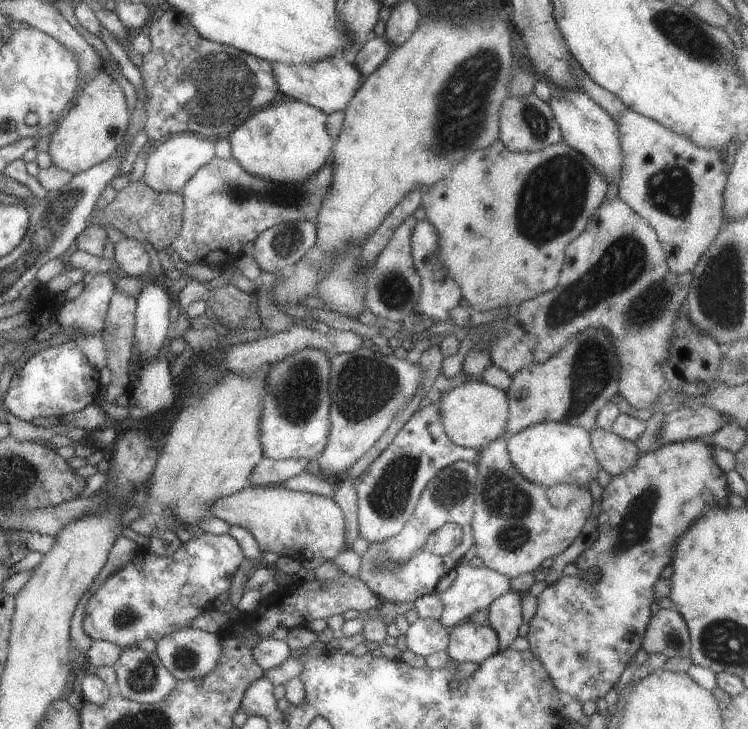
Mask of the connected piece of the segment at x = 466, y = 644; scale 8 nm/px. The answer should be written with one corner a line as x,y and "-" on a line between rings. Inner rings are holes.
464,621
448,632
446,653
455,664
471,662
480,665
499,650
497,634
488,626
475,626

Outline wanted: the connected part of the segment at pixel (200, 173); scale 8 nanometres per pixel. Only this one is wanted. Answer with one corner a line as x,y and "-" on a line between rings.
214,157
211,162
203,164
187,180
182,187
182,208
180,213
179,232
177,236
169,242
171,249
170,256
182,260
187,265
199,264
201,266
224,266
229,267
233,260
243,254
242,248
247,242
255,241
255,238
273,226
283,223
293,222
315,222
319,206
323,204
322,196
327,196
327,190
331,186
331,160
323,164
313,176
309,176
303,182
291,182
291,184
281,184
281,182
271,182
259,176
252,176
241,169
241,166
232,160
218,159

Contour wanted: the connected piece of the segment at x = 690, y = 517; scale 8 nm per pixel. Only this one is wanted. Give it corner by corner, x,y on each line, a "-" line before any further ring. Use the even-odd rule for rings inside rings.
699,439
662,445
660,448
653,450
653,452
649,451
639,456
637,462
635,462
629,470
625,470
625,472
621,472
621,474
617,474
617,476
611,476
607,486
603,489
600,501
601,508
599,514
596,516
597,537
593,543
587,549
583,550
572,562
579,570
599,570
599,572
601,572
601,578
599,578
596,584
588,584
585,580
582,580
577,573
573,576
558,575
551,577
547,581
547,585
543,591
538,593
535,597
537,600
535,613
528,623
527,635
525,636
528,642
528,650
540,660
540,665
548,674
551,684
554,684
554,687
560,693
569,696
569,698
577,699
581,703
588,700
597,701
599,697
603,697
613,684
617,684
619,675
623,672
623,668
625,668
629,659
641,648
641,639
645,627
647,626
647,621
652,615
649,605
655,600
654,584
660,577
663,567
670,564
674,555
676,542
706,511
709,511
710,508
725,507
728,502
726,474
721,472
719,466
713,462
713,450
714,448
709,446
709,444
705,444

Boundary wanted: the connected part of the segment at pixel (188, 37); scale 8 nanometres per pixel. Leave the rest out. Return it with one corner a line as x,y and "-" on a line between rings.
175,8
152,17
145,31
150,50
142,56
139,70
143,86
147,88
147,120
142,131
148,142
187,132
219,138
277,96
271,63
237,48
200,38
187,16

